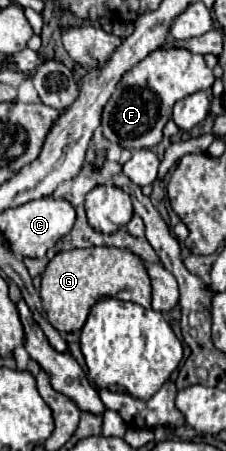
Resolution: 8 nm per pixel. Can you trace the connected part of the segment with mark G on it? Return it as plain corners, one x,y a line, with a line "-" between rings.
101,246
59,252
47,264
41,280
43,310
59,332
79,332
87,320
91,306
105,296
129,300
141,304
143,308
151,306
151,280
147,276
143,260
137,254
121,248

